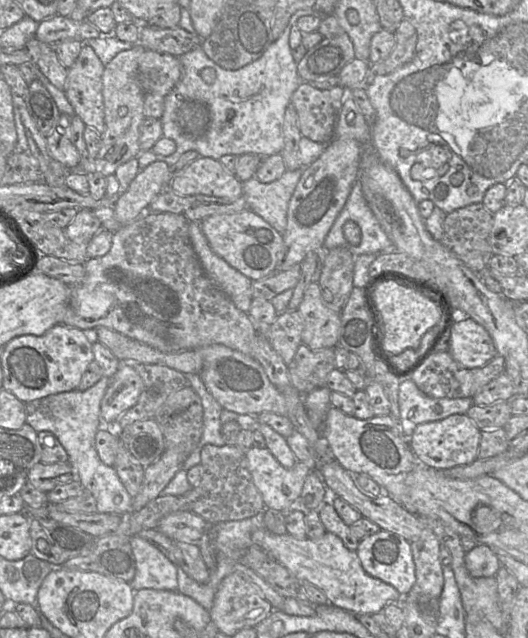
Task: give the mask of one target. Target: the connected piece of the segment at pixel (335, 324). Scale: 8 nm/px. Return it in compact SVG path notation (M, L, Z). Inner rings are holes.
M317 282L307 286L297 311L303 320L302 344L312 350L335 348L338 345L340 314L326 307Z

